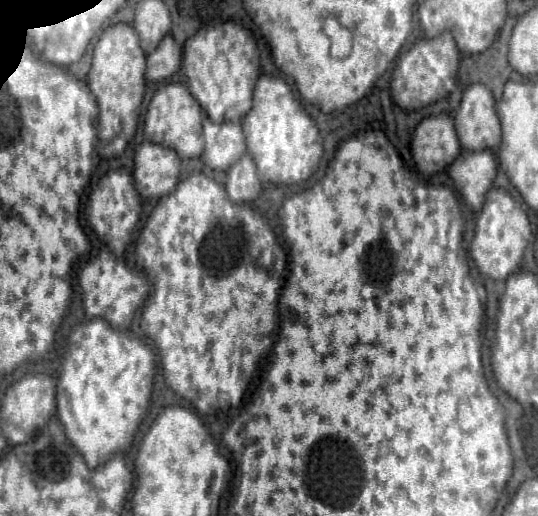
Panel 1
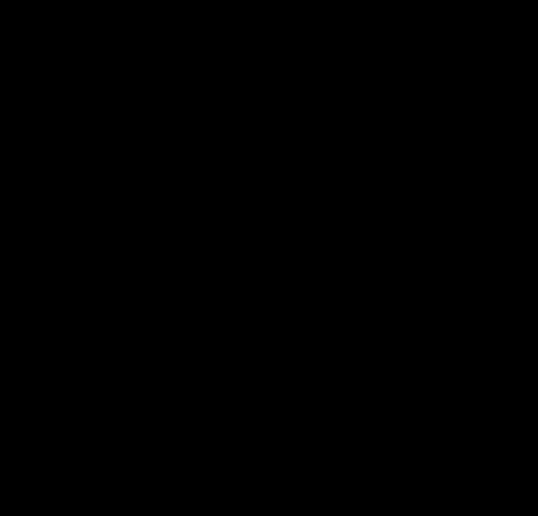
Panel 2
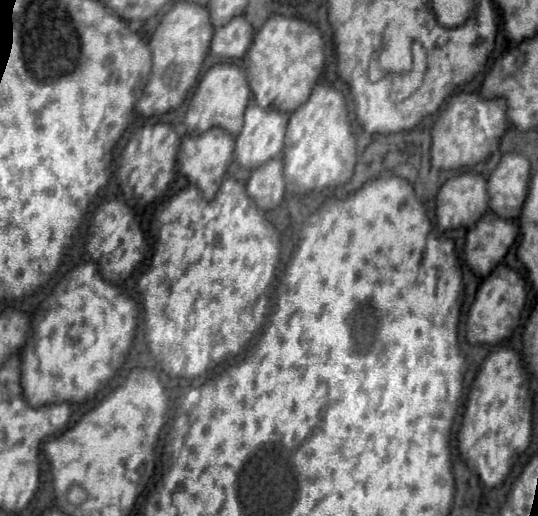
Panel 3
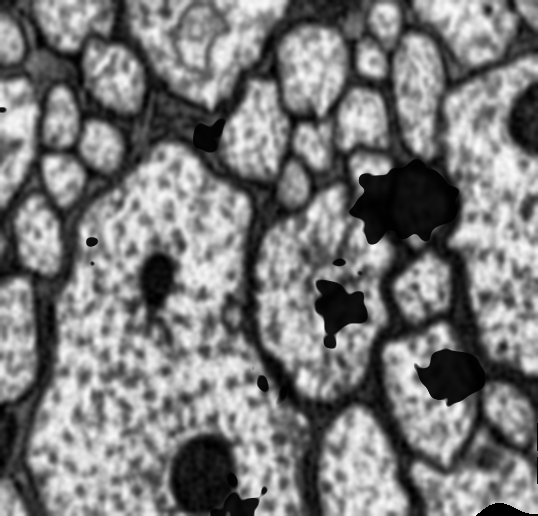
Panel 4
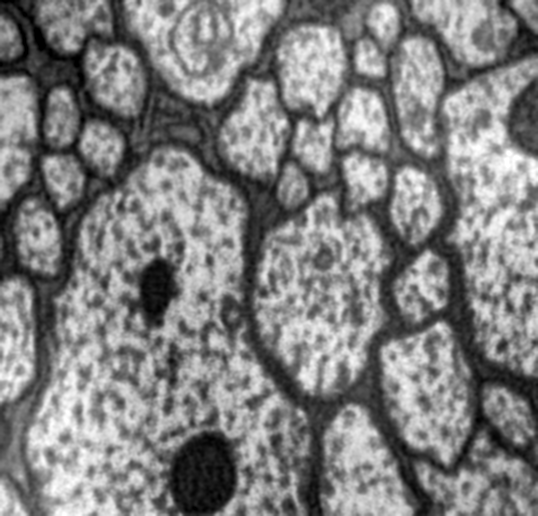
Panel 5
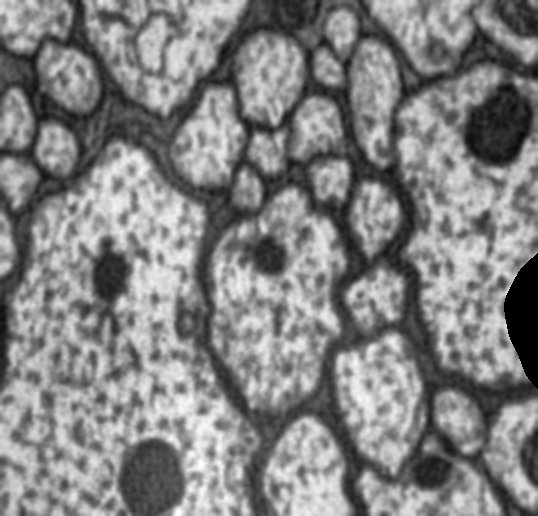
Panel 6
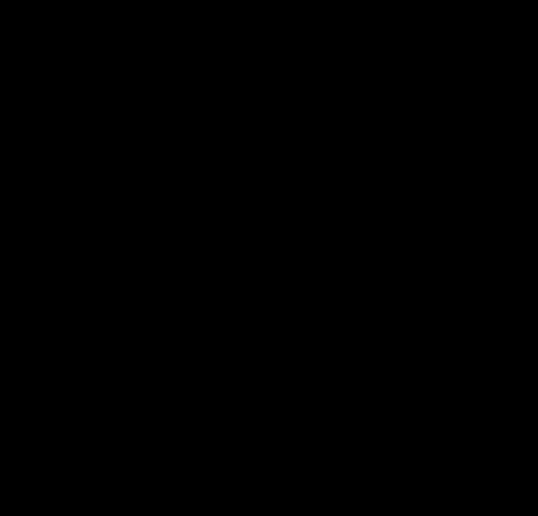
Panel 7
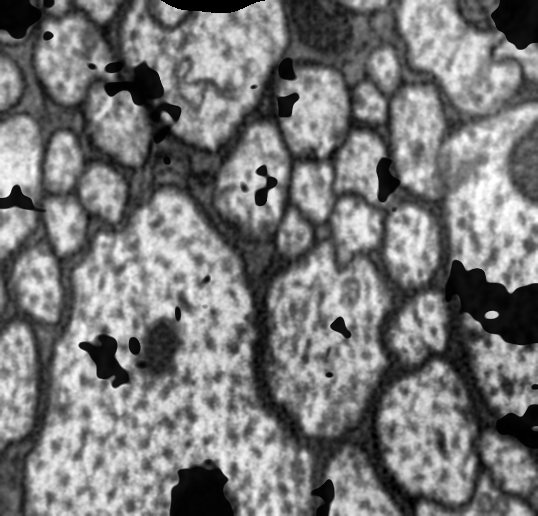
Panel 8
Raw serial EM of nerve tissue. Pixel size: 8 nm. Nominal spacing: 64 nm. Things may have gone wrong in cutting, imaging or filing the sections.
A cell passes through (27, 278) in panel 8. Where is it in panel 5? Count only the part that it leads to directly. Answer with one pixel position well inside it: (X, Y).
(37, 239)

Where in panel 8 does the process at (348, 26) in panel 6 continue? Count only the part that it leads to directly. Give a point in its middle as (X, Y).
(381, 66)

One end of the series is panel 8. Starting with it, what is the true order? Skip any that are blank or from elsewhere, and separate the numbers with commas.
8, 3, 5, 4, 6, 1

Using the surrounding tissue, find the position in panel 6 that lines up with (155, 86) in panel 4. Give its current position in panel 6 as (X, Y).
(110, 90)

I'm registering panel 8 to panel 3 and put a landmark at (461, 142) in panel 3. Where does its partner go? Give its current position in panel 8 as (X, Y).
(121, 135)

